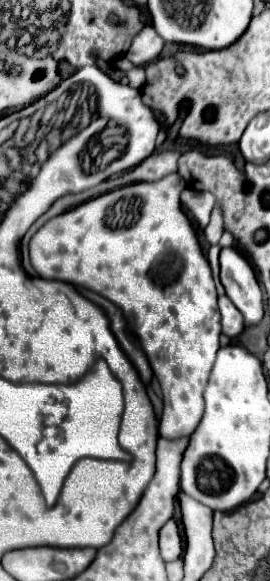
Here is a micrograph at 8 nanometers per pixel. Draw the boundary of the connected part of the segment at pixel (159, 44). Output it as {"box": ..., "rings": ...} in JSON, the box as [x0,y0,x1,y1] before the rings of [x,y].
{"box":[125,25,163,65],"rings":[[[145,25],[141,32],[133,39],[131,47],[125,57],[135,65],[146,65],[155,61],[163,50],[163,40],[157,36],[155,28]]]}

